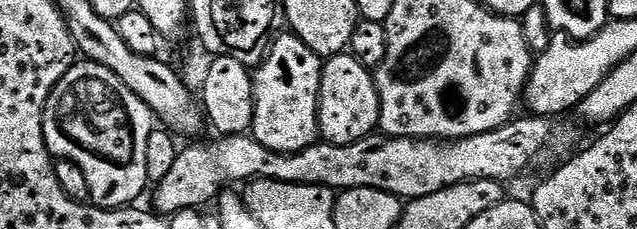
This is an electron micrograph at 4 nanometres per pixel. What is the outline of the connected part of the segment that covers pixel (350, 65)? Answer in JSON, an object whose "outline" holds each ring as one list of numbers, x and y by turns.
{"outline":[[350,54,332,56,323,65,319,87,319,135,329,144,365,140,379,126,379,95,372,69]]}

